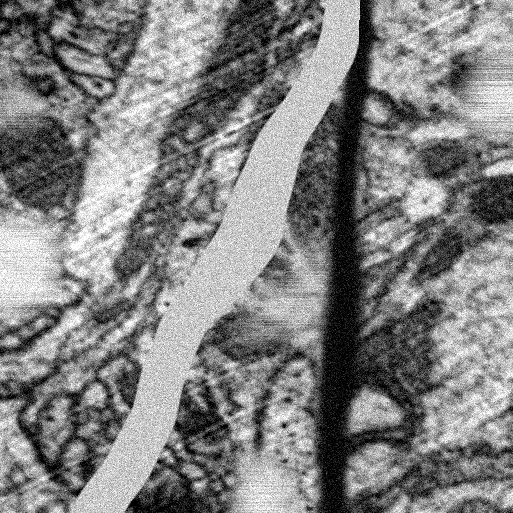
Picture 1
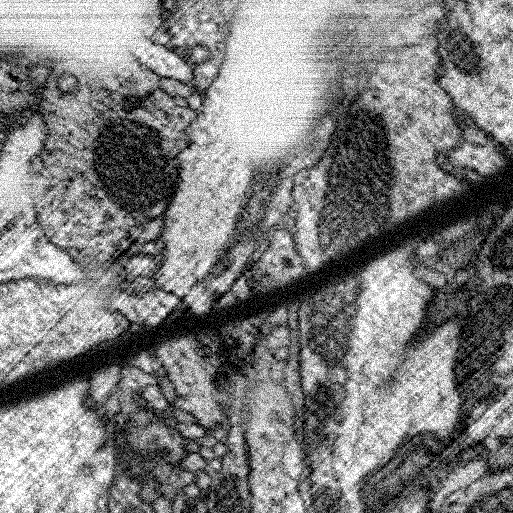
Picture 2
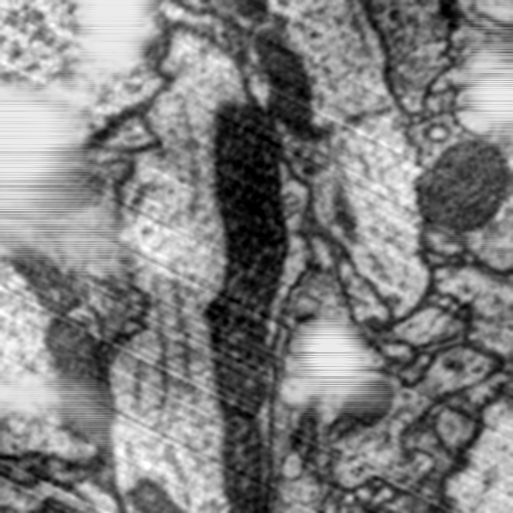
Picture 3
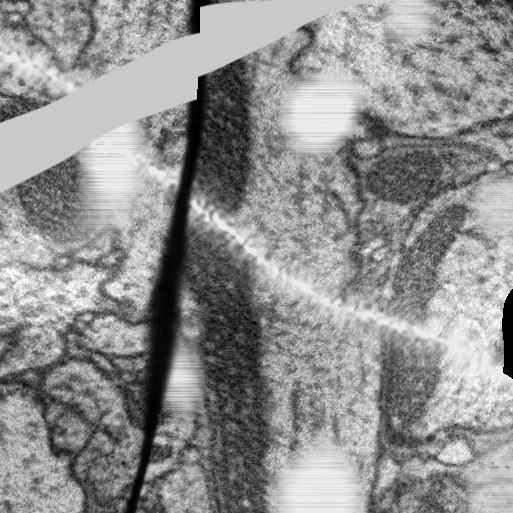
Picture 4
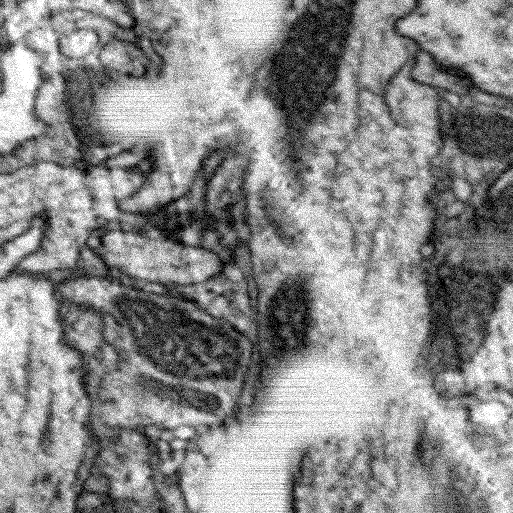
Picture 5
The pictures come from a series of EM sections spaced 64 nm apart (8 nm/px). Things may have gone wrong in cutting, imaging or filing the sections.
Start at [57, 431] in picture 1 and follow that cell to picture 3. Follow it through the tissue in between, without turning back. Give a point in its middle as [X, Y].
[455, 429]

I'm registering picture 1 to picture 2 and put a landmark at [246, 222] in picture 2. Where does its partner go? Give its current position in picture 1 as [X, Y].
[160, 203]

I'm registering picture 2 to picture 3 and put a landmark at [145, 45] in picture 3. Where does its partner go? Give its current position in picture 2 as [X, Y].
[471, 52]

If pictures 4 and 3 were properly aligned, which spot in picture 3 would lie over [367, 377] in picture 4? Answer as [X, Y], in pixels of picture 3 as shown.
[116, 390]

